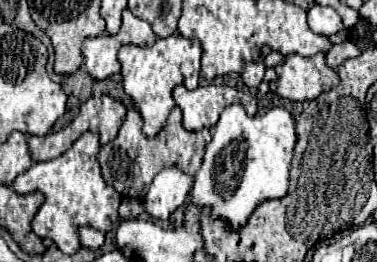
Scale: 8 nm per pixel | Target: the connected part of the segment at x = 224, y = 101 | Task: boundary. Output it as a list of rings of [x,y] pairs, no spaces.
[[[179,85],[173,91],[173,99],[183,111],[183,127],[187,131],[199,131],[203,127],[207,129],[213,127],[221,111],[235,101],[247,105],[245,99],[241,99],[241,93],[237,89],[219,87],[219,85],[199,87],[195,91],[189,91],[183,85]]]

